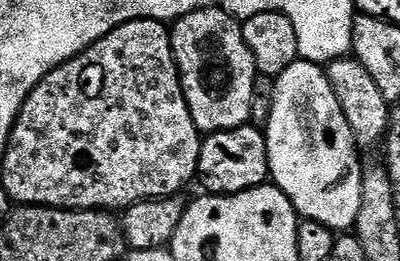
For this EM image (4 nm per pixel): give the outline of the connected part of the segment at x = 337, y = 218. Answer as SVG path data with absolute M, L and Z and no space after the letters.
M301 58L295 60L288 70L284 70L274 81L274 101L271 104L270 120L264 129L266 133L266 145L268 146L268 162L270 163L269 179L277 186L280 191L292 202L294 211L299 217L307 220L315 220L324 226L333 228L335 233L342 234L347 230L353 229L358 223L360 214L360 202L362 201L362 169L363 161L358 161L360 149L352 138L352 130L348 126L348 118L344 118L344 110L340 110L340 102L336 102L336 94L328 82L323 65L313 64Z

